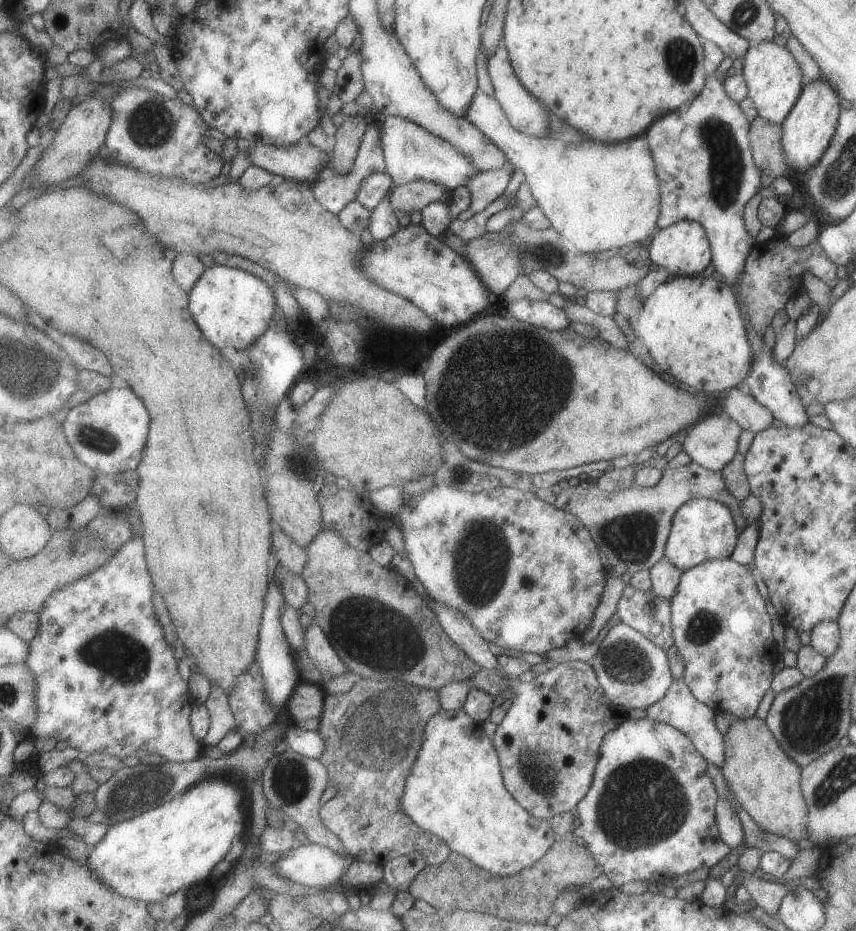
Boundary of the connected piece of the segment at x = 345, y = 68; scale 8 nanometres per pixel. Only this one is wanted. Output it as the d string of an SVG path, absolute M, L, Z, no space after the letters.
M360 52L348 55L343 65L337 70L337 83L334 92L345 103L356 102L366 90L366 82L362 71Z

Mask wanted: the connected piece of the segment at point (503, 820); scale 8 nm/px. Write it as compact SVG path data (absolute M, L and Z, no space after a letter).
M442 708L431 721L428 722L427 729L425 729L426 739L424 745L421 747L419 757L417 757L416 764L413 765L412 774L407 780L405 785L404 797L402 798L402 805L404 809L409 813L409 816L419 825L422 829L436 834L439 838L442 838L445 844L451 847L452 852L458 852L465 855L471 863L476 863L482 869L488 870L490 873L499 877L507 877L509 875L516 875L521 871L529 868L531 865L535 865L537 861L540 861L552 846L559 840L552 821L539 820L534 817L524 806L521 806L520 802L513 796L513 793L508 789L508 786L504 781L504 774L502 773L502 764L500 761L500 754L497 752L496 746L493 741L483 730L483 724L473 718L464 708L456 711L448 711Z

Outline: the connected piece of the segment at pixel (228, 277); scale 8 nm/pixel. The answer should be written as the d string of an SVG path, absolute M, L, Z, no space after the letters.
M216 263L208 268L190 292L190 308L205 336L219 348L232 346L246 352L272 326L277 300L273 289L257 275Z

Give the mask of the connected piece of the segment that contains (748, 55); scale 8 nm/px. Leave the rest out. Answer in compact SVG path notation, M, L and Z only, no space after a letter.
M773 40L751 44L743 55L742 75L747 97L753 101L756 114L766 121L781 124L797 100L802 86L802 74L790 50Z

